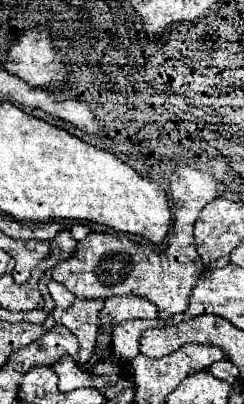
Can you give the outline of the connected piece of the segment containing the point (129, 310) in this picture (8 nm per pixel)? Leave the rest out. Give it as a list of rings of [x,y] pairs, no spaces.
[[[127,295],[127,297],[107,299],[101,313],[101,331],[97,335],[97,351],[111,347],[113,325],[119,325],[129,319],[155,319],[155,317],[157,317],[157,307],[151,305],[151,301],[145,297]]]

